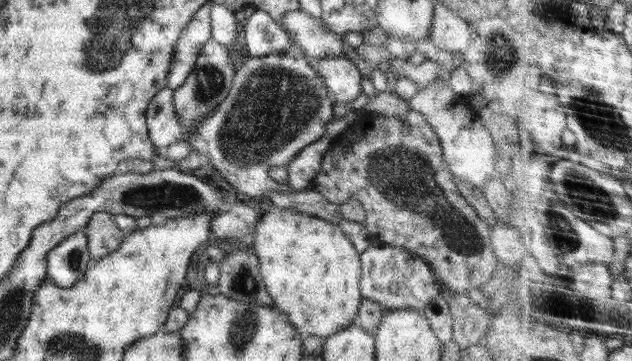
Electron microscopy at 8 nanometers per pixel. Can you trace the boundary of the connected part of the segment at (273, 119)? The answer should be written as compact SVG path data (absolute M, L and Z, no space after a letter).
M293 44L289 50L283 53L275 53L267 56L248 57L246 62L236 71L234 82L227 94L227 98L215 106L215 110L193 132L187 132L179 123L173 106L173 89L165 87L149 100L146 108L146 124L149 138L155 149L167 148L169 145L187 139L191 141L193 150L202 155L203 163L209 163L219 170L221 176L236 188L237 192L247 194L251 198L261 200L271 191L288 192L286 183L275 182L269 176L271 167L286 167L287 163L303 150L309 143L319 140L325 133L326 125L334 120L332 99L317 70L314 70L312 62L308 60L304 52Z

